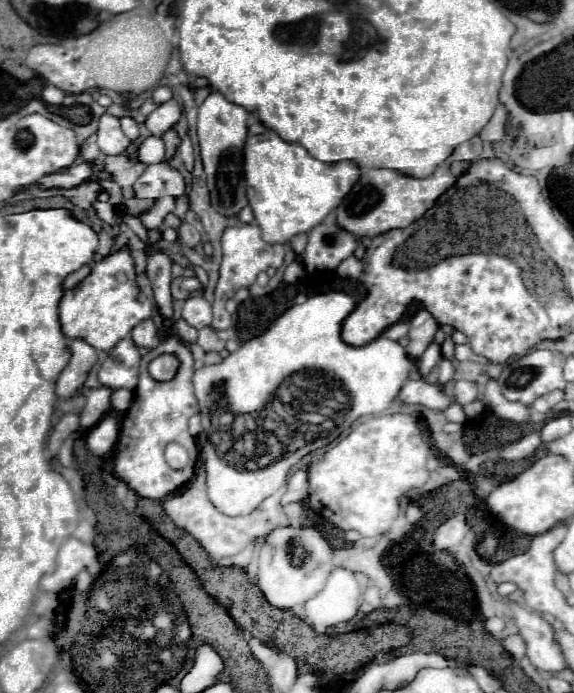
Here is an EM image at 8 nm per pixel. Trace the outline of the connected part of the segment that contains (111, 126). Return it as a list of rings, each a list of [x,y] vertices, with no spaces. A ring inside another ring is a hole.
[[[104,113],[100,117],[100,123],[98,123],[98,147],[102,149],[102,153],[106,155],[120,155],[128,149],[130,145],[130,139],[122,133],[120,129],[120,121],[118,117],[110,115],[110,113]]]

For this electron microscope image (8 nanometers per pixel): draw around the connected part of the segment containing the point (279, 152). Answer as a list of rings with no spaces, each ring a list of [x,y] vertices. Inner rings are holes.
[[[264,131],[262,135],[246,139],[244,177],[246,171],[248,205],[252,207],[262,237],[268,243],[288,243],[294,235],[306,233],[322,223],[358,179],[358,167],[354,163],[338,161],[326,165],[314,159],[302,145],[282,141],[274,131]]]

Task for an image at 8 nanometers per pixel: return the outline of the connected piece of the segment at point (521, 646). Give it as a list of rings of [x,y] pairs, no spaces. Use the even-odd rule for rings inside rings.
[[[510,635],[510,637],[506,637],[506,639],[502,641],[502,645],[504,645],[504,649],[506,649],[514,659],[518,659],[518,661],[526,655],[526,643],[524,643],[524,639],[522,639],[520,635]]]

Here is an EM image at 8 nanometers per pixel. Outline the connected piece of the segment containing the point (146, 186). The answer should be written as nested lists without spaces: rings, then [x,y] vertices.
[[[168,163],[146,167],[140,179],[134,183],[134,195],[138,199],[160,199],[164,195],[180,197],[186,193],[184,177]]]

